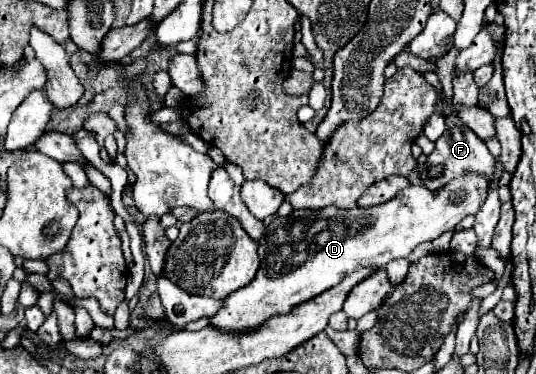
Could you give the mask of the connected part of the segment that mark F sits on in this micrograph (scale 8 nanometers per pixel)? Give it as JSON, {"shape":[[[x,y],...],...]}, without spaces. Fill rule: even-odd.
{"shape":[[[448,115],[446,117],[446,131],[436,141],[436,149],[432,151],[432,155],[428,155],[428,161],[424,165],[418,165],[408,175],[408,181],[412,185],[426,185],[428,189],[440,189],[448,181],[464,175],[464,173],[484,175],[484,177],[488,177],[488,183],[490,183],[494,179],[494,175],[496,175],[496,159],[490,155],[486,143],[472,129],[468,129],[456,115]],[[428,169],[434,169],[432,171],[434,175],[430,175]]]}

